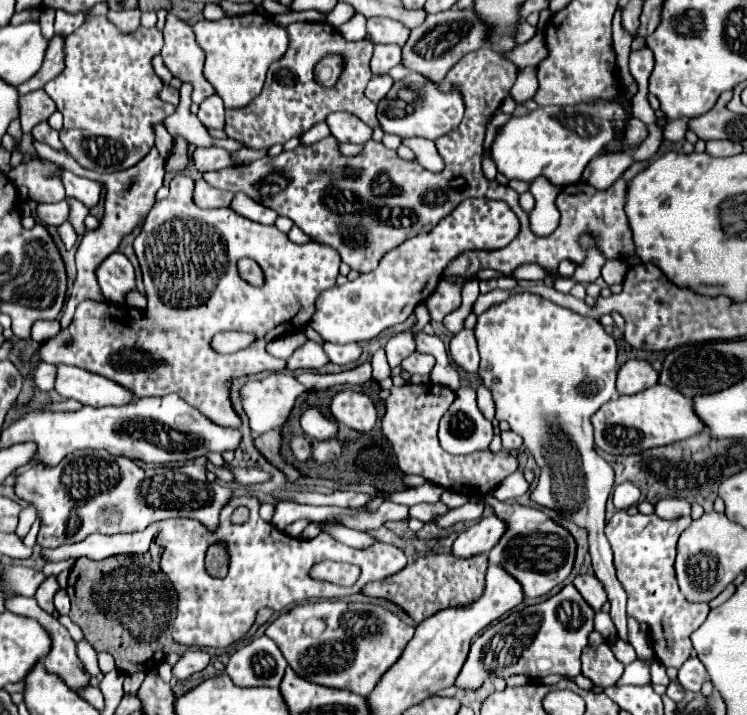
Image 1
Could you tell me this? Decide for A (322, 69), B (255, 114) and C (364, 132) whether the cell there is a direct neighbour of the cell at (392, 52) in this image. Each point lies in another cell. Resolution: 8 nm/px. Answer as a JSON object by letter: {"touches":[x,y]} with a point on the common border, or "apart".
{"A":"apart","B":{"touches":[370,59]},"C":"apart"}

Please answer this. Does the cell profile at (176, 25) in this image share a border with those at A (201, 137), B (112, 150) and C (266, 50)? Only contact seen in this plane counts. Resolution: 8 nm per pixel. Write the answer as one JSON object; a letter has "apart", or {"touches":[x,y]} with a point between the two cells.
{"A":{"touches":[192,89]},"B":{"touches":[163,42]},"C":{"touches":[203,60]}}

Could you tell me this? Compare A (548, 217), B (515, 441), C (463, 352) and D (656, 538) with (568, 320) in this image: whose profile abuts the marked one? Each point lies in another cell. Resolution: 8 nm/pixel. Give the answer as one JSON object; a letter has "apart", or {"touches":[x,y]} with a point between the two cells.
{"A":"apart","B":{"touches":[519,435]},"C":{"touches":[477,349]},"D":{"touches":[615,570]}}

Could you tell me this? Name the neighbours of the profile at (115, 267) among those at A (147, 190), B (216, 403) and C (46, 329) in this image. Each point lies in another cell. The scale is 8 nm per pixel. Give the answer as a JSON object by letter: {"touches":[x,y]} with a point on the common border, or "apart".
{"A":{"touches":[96,275]},"B":{"touches":[115,303]},"C":"apart"}

